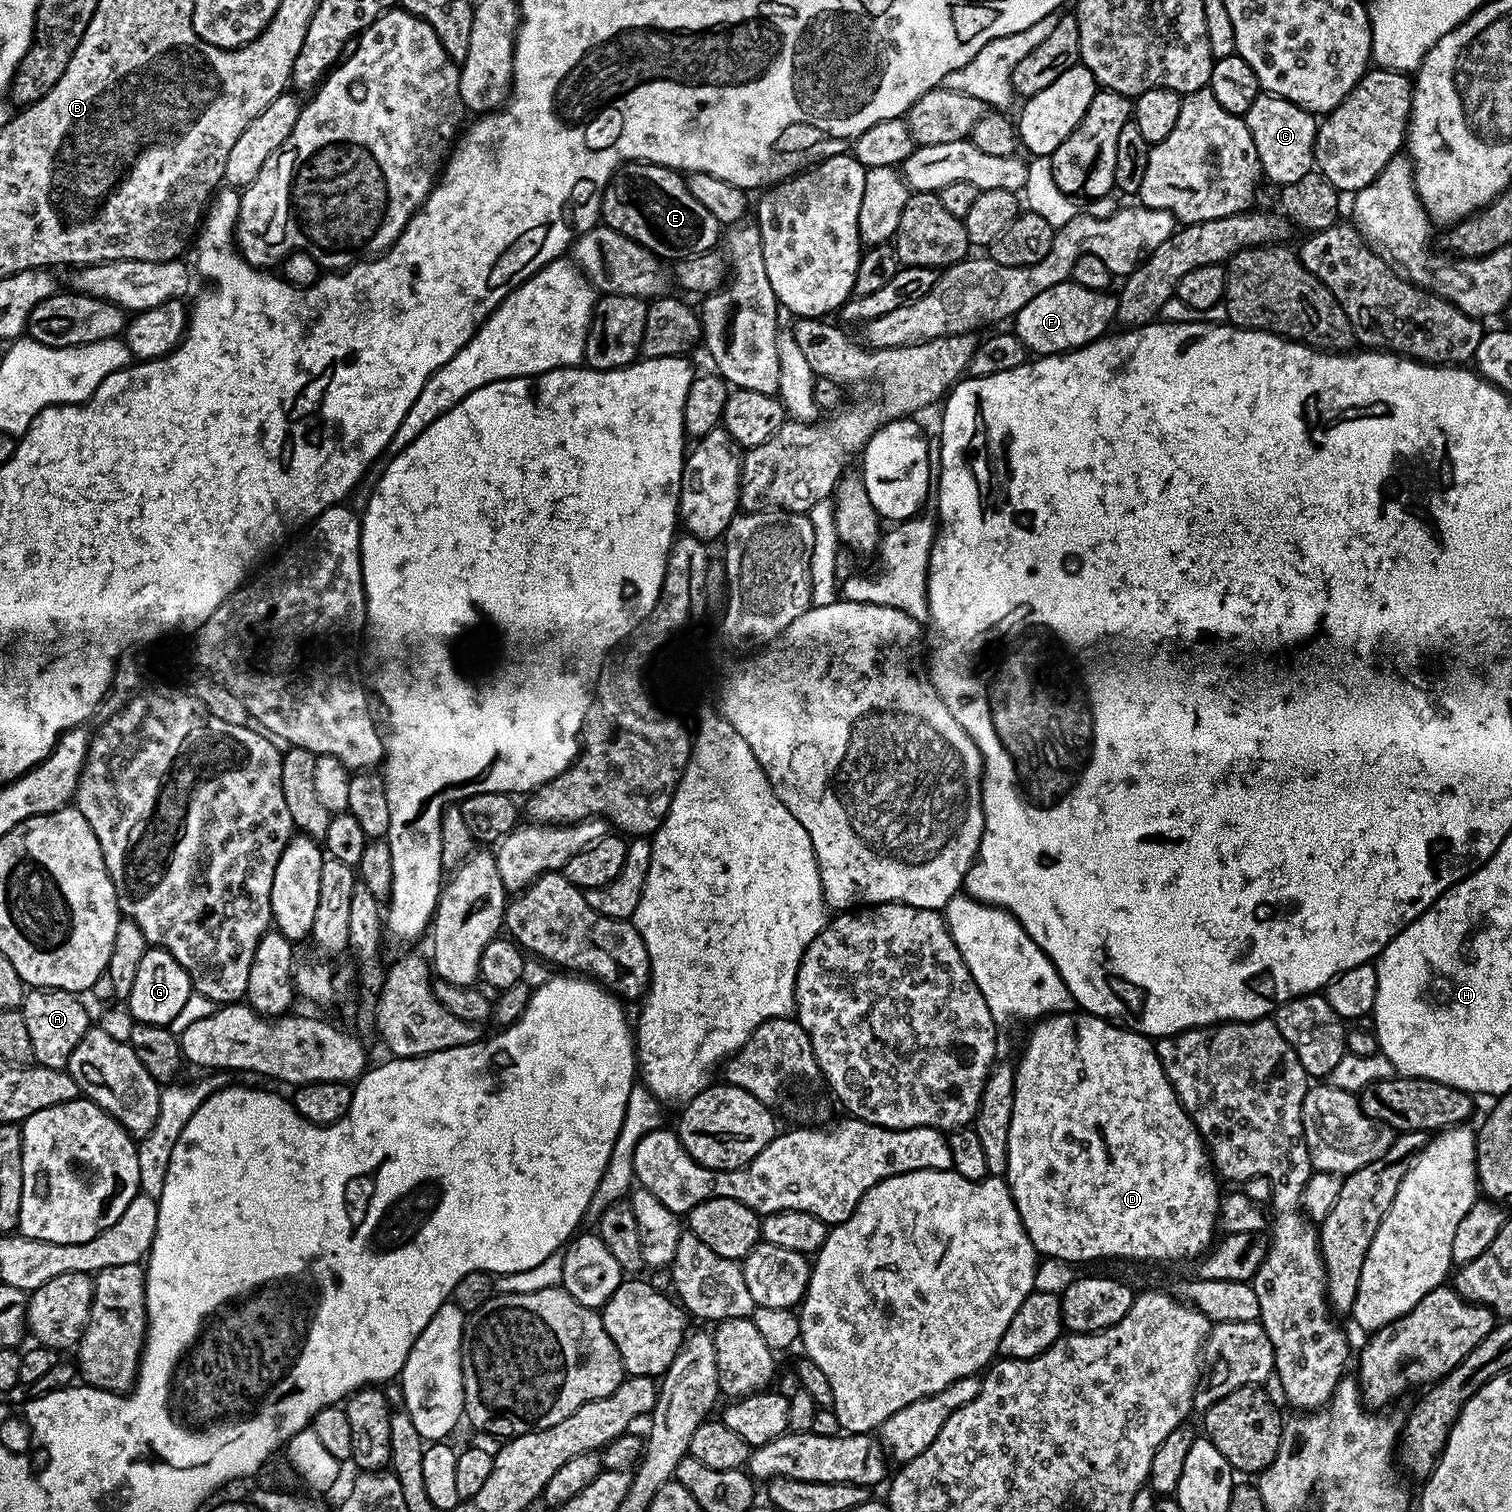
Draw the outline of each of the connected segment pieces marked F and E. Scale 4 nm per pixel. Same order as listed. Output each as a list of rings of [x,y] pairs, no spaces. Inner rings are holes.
[[[1071,279],[1063,280],[1058,286],[1050,286],[1050,290],[1042,290],[1042,294],[1030,298],[1022,310],[1018,310],[1014,317],[1014,335],[1020,339],[1029,353],[1041,356],[1059,356],[1062,352],[1072,352],[1087,344],[1099,340],[1101,336],[1109,331],[1108,323],[1111,325],[1116,318],[1116,296],[1111,291],[1090,290],[1086,286],[1073,284]]]
[[[629,162],[620,165],[604,188],[600,215],[607,227],[618,230],[623,236],[631,236],[643,248],[650,249],[655,256],[668,262],[684,260],[688,256],[709,252],[717,247],[722,236],[721,224],[716,221],[714,214],[710,214],[710,210],[706,210],[706,206],[701,206],[695,200],[694,194],[690,194],[690,190],[684,184],[684,176],[679,171],[664,168],[660,164]]]

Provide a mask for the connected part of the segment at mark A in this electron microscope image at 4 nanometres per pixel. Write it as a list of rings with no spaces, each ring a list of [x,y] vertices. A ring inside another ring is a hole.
[[[37,988],[25,995],[22,1011],[30,1033],[32,1059],[39,1067],[67,1069],[74,1046],[82,1042],[90,1027],[88,1012],[80,1000],[83,999],[77,993],[63,992],[60,988]]]

